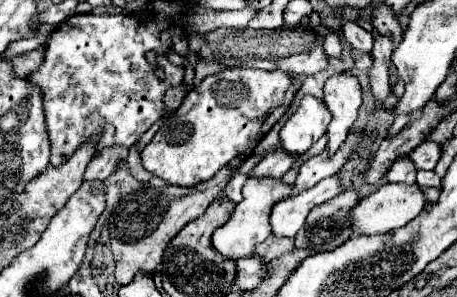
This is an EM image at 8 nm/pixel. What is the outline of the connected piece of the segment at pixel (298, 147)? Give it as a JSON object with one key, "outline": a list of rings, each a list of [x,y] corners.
{"outline":[[[305,96],[297,112],[281,128],[281,148],[293,156],[303,156],[325,132],[331,122],[325,104],[313,96]]]}

